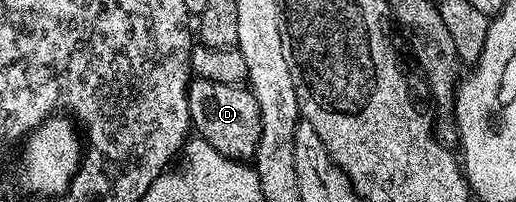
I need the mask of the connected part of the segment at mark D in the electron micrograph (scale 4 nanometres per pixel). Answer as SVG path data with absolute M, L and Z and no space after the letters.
M191 79L188 110L193 131L204 142L208 142L208 146L230 159L243 162L253 159L262 127L256 98L249 89L211 80Z

